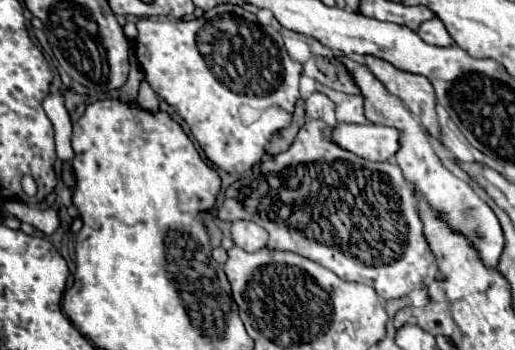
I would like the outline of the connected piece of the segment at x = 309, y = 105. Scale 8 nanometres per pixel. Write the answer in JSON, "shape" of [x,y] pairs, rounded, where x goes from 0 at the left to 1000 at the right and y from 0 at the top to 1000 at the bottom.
{"shape":[[[608,266],[596,289],[592,289],[592,334],[596,340],[623,340],[631,334],[643,311],[650,311],[650,294],[627,271],[627,266]]]}

